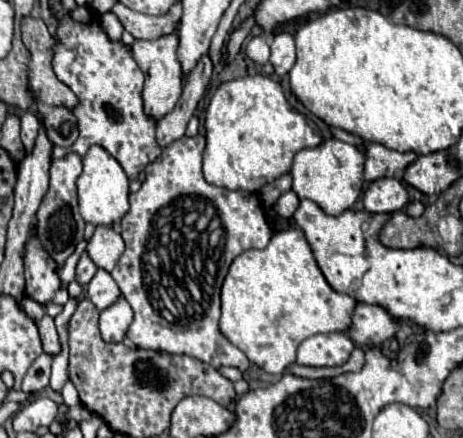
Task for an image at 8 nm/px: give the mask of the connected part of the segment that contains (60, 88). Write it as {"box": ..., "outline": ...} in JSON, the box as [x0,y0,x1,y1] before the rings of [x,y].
{"box":[22,17,76,109],"outline":[[[22,17],[22,43],[28,47],[28,89],[36,95],[36,101],[44,105],[62,105],[74,109],[76,95],[56,79],[52,73],[52,45],[56,39],[48,33],[46,25],[38,17]]]}

